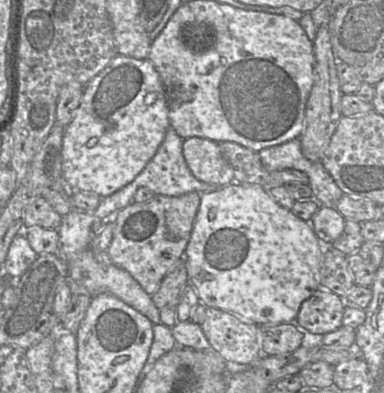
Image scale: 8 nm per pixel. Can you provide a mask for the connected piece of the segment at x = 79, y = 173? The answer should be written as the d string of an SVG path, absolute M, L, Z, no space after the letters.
M117 54L83 88L73 119L65 127L62 175L73 191L108 197L131 183L153 158L170 127L165 86L149 59Z

